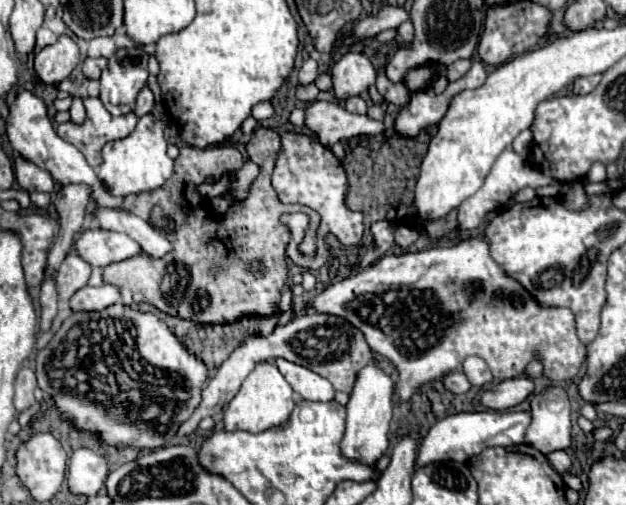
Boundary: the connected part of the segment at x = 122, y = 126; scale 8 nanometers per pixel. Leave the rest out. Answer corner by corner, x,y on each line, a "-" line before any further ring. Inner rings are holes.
85,98
83,104
87,110
83,124
73,124
73,122
59,124
57,134
65,142
71,142
73,146
77,146
83,152
85,160
93,168
97,168
99,152
103,144
129,136
135,130
137,116
133,112
123,116
111,116
99,98

